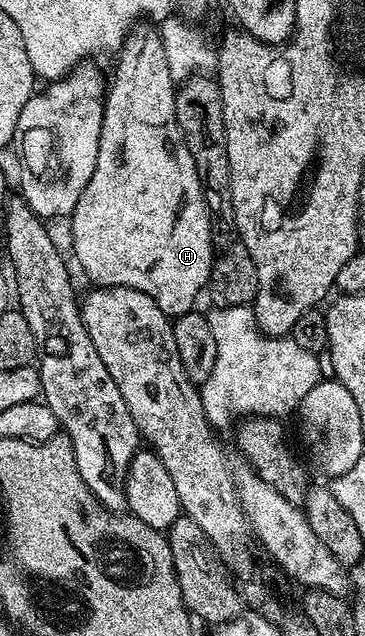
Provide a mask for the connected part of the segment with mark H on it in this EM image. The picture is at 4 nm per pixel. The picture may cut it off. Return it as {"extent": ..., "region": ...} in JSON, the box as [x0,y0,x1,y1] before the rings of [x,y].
{"extent":[70,22,214,317],"region":[[[137,22],[125,34],[118,48],[116,76],[113,79],[111,76],[104,102],[98,161],[70,216],[73,249],[97,288],[132,287],[148,294],[169,317],[175,317],[193,310],[200,290],[209,286],[214,258],[214,220],[194,157],[190,157],[190,149],[176,120],[178,85],[170,77],[162,37],[155,26],[147,27],[143,22]]]}

